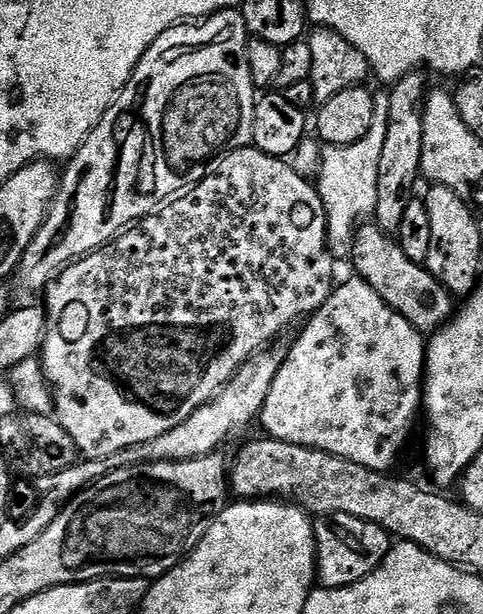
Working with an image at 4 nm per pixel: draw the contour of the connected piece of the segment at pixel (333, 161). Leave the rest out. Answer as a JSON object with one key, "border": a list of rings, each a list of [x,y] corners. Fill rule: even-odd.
{"border":[[[376,89],[373,101],[375,102],[375,113],[367,134],[359,142],[348,144],[345,147],[324,145],[321,151],[321,166],[315,177],[315,187],[325,207],[325,216],[329,220],[329,225],[327,226],[329,252],[334,261],[337,262],[350,259],[353,250],[353,240],[357,237],[359,221],[362,219],[360,216],[365,215],[365,218],[372,217],[375,210],[375,185],[379,182],[380,155],[383,151],[384,139],[387,138],[388,109],[391,106],[390,94],[386,89]]]}

